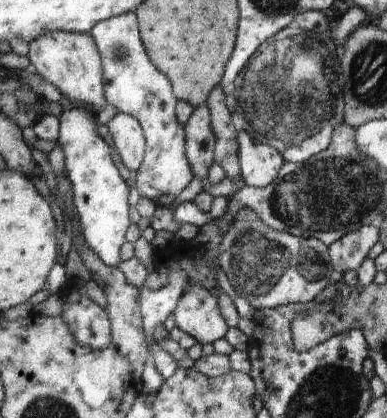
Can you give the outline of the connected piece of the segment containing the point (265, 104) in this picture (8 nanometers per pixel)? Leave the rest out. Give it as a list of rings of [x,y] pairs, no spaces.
[[[283,29],[272,36],[273,39],[269,39],[269,43],[265,43],[265,47],[253,57],[253,63],[241,71],[241,79],[237,79],[233,123],[239,133],[247,131],[255,141],[276,148],[284,156],[285,162],[305,163],[331,146],[336,127],[344,123],[340,47],[333,43],[327,32],[305,31],[291,35],[291,31]]]

